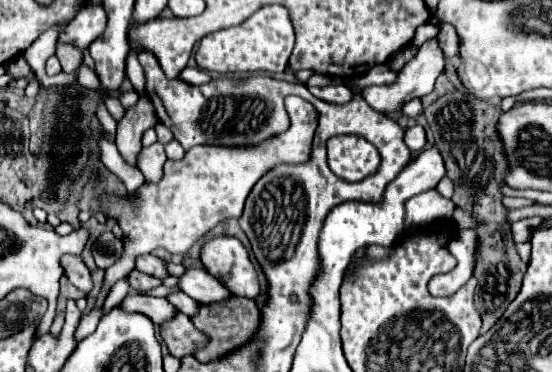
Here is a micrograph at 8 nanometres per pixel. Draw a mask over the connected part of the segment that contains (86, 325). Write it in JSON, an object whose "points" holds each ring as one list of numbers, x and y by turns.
{"points":[[89,310,83,318,81,318,81,322,79,322,79,326,77,326,77,340,81,342,83,338,87,338,95,328,97,328,97,324,99,324,99,320,101,320,101,310]]}

